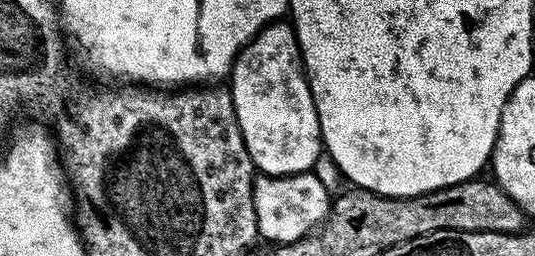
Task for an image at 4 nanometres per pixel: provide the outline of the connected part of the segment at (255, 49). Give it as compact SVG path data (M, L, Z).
M280 20L265 25L238 52L234 67L228 74L228 88L236 107L236 119L240 123L246 150L259 174L268 177L287 177L313 170L319 157L323 156L324 146L320 119L316 115L306 71L302 68L302 53L298 49L298 37L294 33L293 24Z

